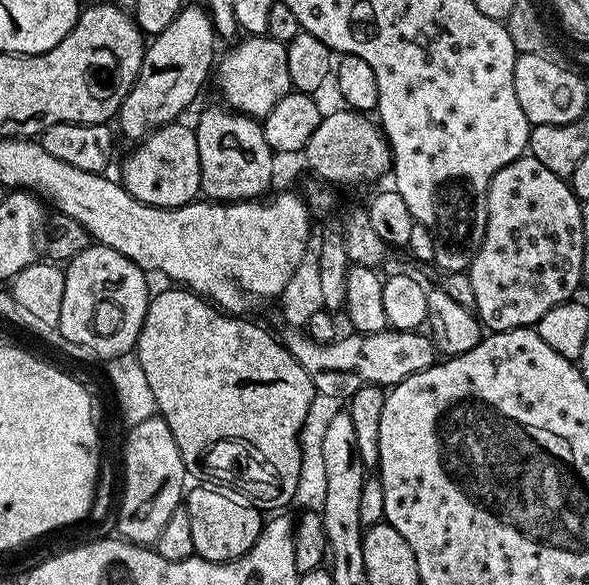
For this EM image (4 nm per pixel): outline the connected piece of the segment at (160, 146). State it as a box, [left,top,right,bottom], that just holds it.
[120,123,202,209]

